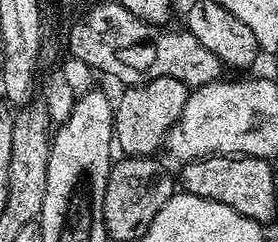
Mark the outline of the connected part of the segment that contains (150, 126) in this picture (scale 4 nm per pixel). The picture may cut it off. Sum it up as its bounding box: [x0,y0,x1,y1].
[114,77,191,157]

